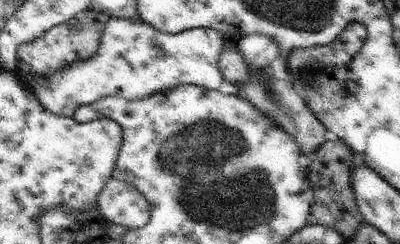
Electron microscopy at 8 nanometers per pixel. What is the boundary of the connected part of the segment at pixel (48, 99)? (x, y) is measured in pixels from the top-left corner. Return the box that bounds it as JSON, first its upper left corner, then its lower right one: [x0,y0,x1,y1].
[29,17,227,117]

